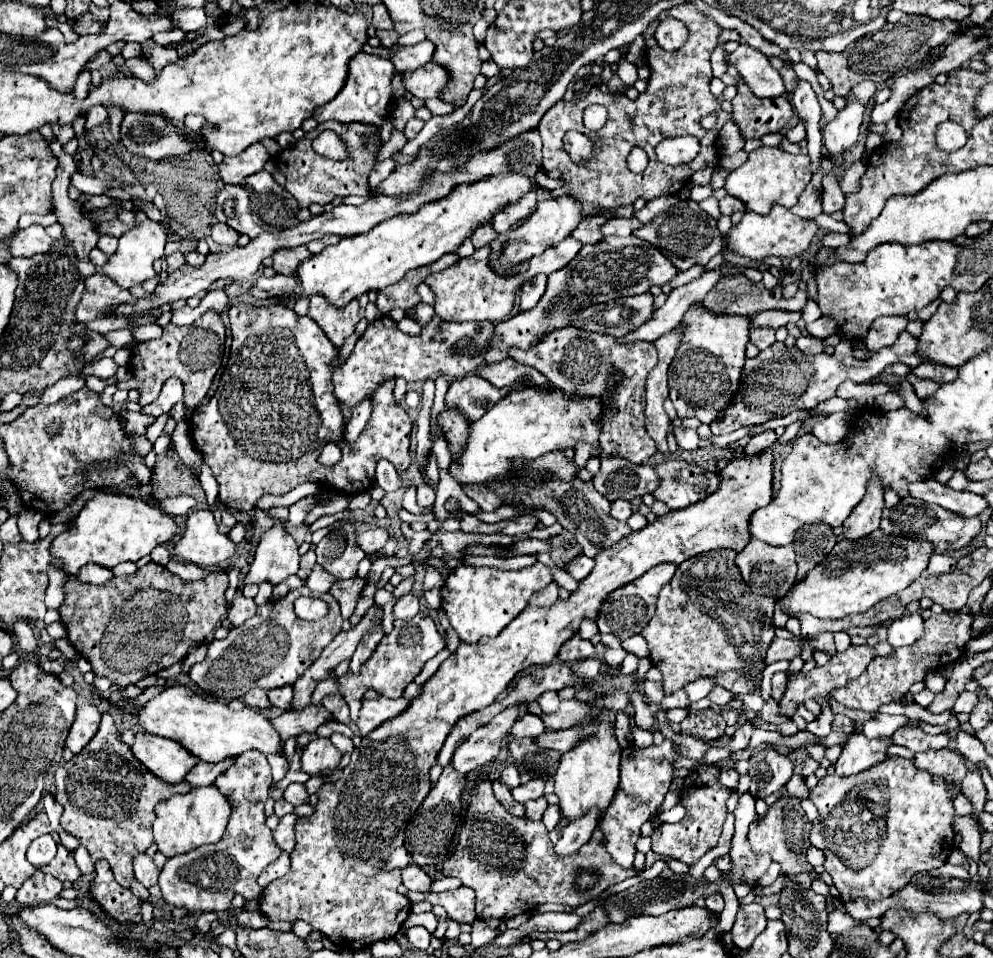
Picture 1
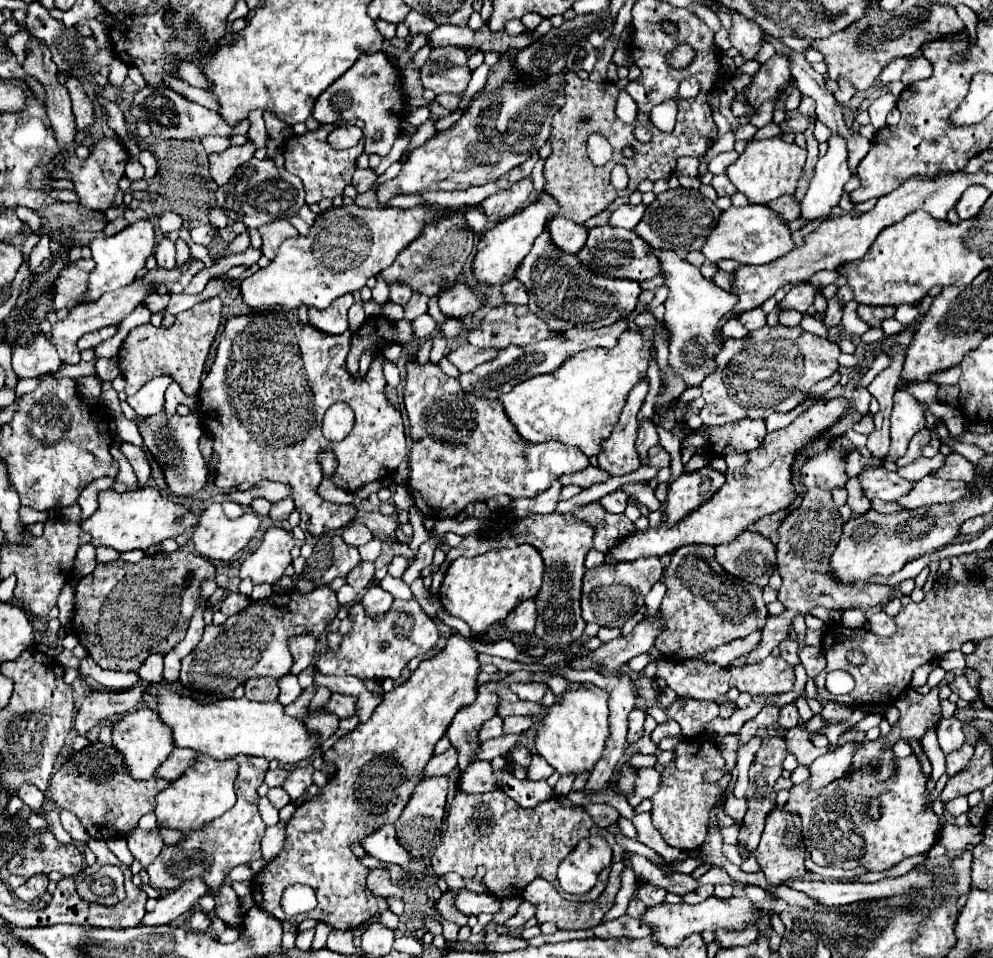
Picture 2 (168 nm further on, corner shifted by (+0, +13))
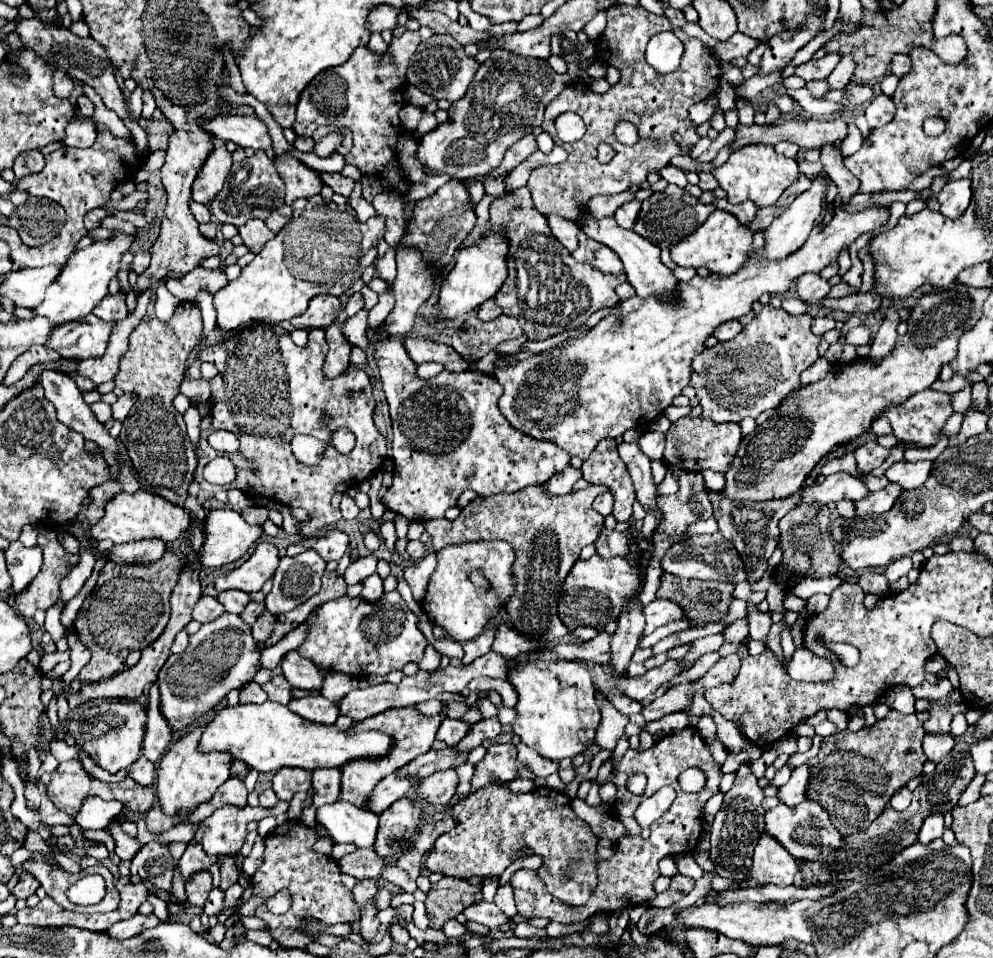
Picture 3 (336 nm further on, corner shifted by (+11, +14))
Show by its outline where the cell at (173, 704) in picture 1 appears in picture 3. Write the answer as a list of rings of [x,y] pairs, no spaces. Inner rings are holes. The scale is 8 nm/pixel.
[[[271,700],[263,704],[237,704],[221,708],[205,726],[199,742],[201,752],[229,752],[231,756],[247,762],[259,772],[281,770],[285,766],[297,766],[305,770],[339,768],[349,760],[385,756],[389,748],[391,738],[381,732],[349,734],[337,730],[335,726],[313,724],[293,714],[287,706]]]

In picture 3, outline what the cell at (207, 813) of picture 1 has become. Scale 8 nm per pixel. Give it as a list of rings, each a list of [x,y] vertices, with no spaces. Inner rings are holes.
[[[195,728],[181,736],[173,746],[167,750],[167,754],[159,762],[157,770],[157,798],[161,802],[161,808],[165,814],[191,814],[197,810],[203,802],[209,802],[217,788],[229,778],[229,766],[231,766],[231,754],[223,752],[199,752],[197,744],[201,738],[203,728]]]

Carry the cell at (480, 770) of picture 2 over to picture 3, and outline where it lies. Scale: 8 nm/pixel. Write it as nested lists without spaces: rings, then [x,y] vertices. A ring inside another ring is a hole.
[[[449,768],[423,778],[417,786],[417,794],[421,800],[433,802],[433,804],[449,804],[457,784],[459,784],[459,776],[453,768]]]

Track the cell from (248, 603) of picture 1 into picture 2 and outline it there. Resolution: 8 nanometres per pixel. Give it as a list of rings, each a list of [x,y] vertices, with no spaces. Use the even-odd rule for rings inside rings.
[[[230,593],[222,603],[220,603],[220,611],[224,615],[236,615],[240,613],[242,609],[246,609],[250,603],[250,599],[246,599],[246,595],[240,595],[240,593]]]

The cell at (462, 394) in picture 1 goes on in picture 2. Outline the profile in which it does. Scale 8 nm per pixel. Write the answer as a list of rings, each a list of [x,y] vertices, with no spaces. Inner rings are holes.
[[[622,319],[622,321],[616,321],[614,325],[608,325],[608,327],[602,327],[602,329],[590,329],[590,331],[588,329],[570,329],[566,333],[562,333],[560,337],[550,337],[550,339],[530,343],[530,345],[524,345],[524,347],[508,345],[506,349],[498,351],[498,355],[492,361],[482,363],[468,373],[462,373],[460,375],[460,385],[468,393],[476,393],[476,395],[486,397],[486,399],[498,399],[502,393],[508,393],[514,385],[530,379],[530,377],[556,371],[566,359],[574,357],[576,353],[580,353],[584,349],[590,349],[590,347],[608,347],[610,349],[610,347],[614,347],[614,343],[618,341],[618,335],[626,327],[628,327],[628,321]]]

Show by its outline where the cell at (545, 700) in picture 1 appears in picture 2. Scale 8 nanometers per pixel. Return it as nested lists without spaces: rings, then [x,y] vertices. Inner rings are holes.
[[[512,683],[510,689],[518,695],[518,699],[522,701],[534,701],[534,703],[540,703],[544,693],[548,691],[548,687],[544,683]]]

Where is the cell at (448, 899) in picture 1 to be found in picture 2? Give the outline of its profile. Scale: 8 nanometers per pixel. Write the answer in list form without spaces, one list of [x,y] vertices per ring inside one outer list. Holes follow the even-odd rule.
[[[466,889],[458,895],[458,909],[466,915],[480,915],[480,913],[498,913],[500,899],[494,899],[494,895],[476,895]]]

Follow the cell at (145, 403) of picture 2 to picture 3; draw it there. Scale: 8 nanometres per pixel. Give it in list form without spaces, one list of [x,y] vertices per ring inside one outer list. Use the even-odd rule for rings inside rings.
[[[123,394],[115,404],[113,404],[113,418],[115,420],[125,420],[129,414],[131,406],[135,404],[135,394]]]

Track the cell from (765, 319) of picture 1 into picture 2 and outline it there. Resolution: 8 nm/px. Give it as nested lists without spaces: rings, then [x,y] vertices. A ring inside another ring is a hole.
[[[810,281],[800,283],[800,285],[792,287],[792,291],[784,297],[784,301],[782,301],[778,307],[780,307],[780,309],[784,309],[784,307],[794,307],[796,311],[804,313],[804,311],[814,303],[814,297],[816,297],[818,291],[820,291],[820,289],[814,287]]]

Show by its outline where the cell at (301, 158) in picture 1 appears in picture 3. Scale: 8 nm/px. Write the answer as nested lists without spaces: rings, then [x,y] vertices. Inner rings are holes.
[[[291,154],[277,156],[275,168],[287,186],[285,190],[287,204],[293,204],[297,198],[309,198],[313,194],[319,194],[323,188],[323,180],[319,178],[319,172],[305,166]]]

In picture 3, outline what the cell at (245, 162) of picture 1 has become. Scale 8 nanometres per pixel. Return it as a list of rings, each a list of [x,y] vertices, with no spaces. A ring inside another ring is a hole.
[[[227,148],[213,150],[193,182],[191,198],[195,202],[209,204],[215,198],[215,194],[223,188],[229,170],[231,170],[231,154],[227,152]]]

